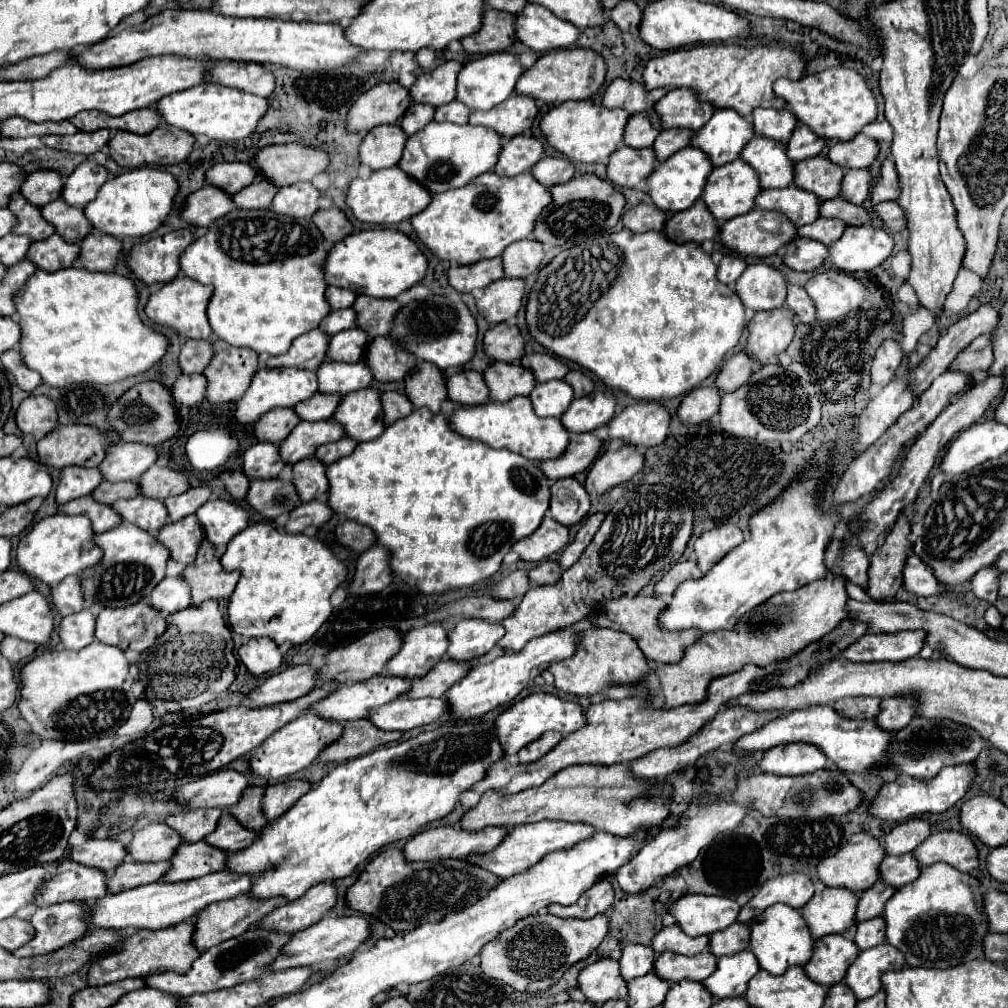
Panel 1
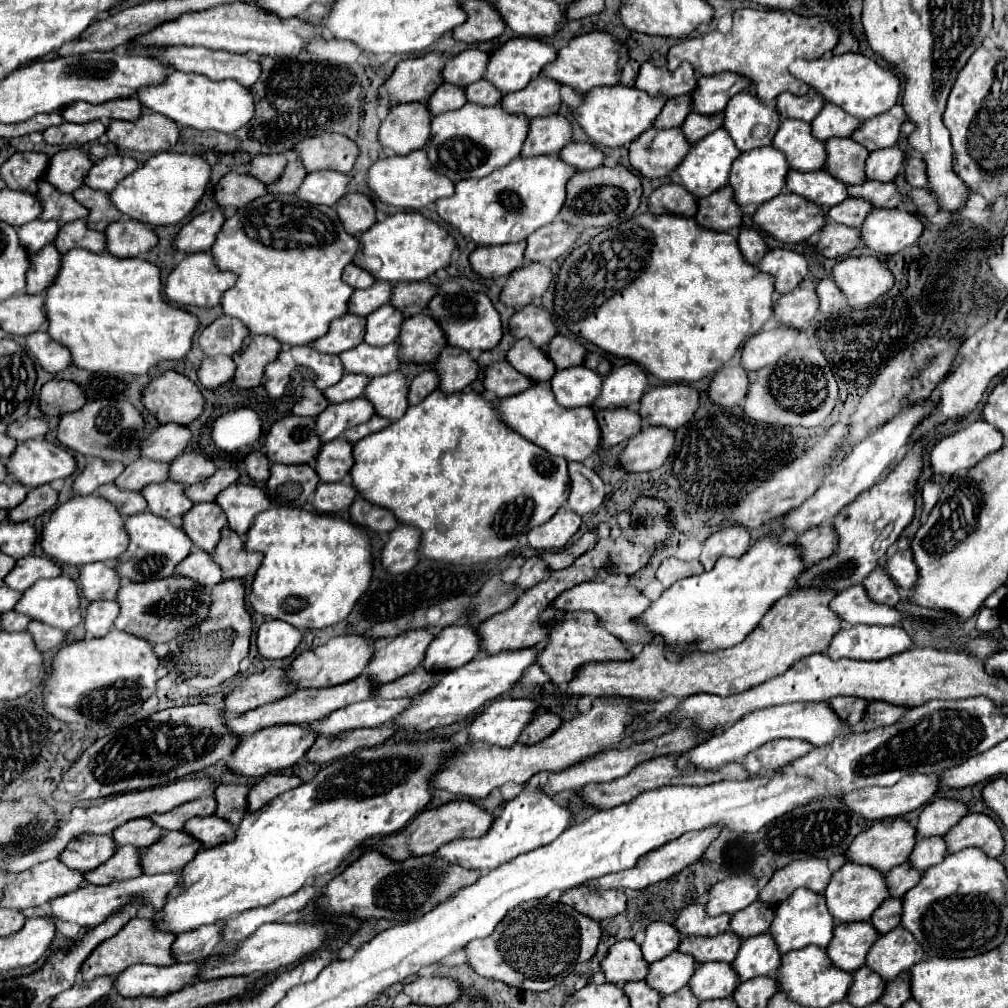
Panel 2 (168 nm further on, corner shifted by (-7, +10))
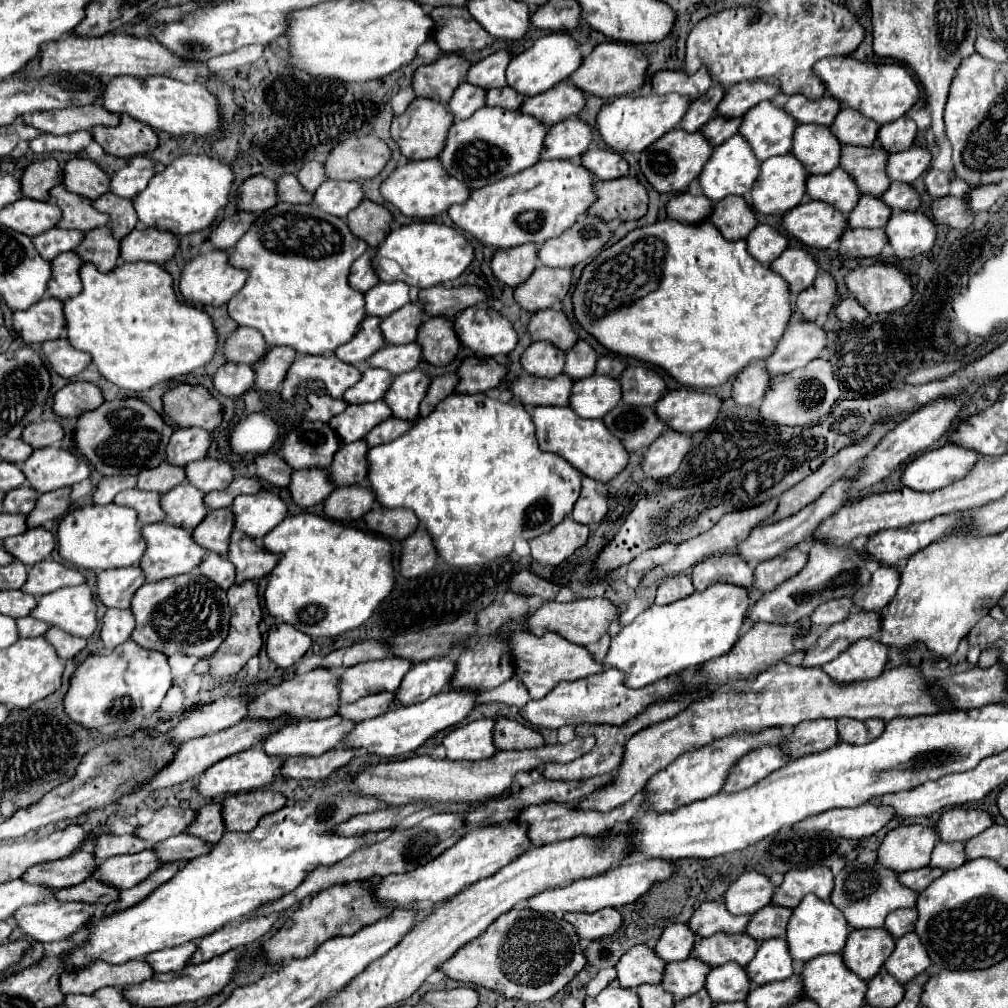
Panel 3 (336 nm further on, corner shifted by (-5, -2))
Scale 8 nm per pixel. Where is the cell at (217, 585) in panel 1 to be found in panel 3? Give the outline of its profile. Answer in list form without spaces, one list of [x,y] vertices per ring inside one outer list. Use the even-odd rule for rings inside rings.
[[[233,532],[229,538],[227,560],[235,566],[235,584],[243,584],[245,580],[259,580],[267,576],[279,558],[263,552],[259,542],[251,540],[243,532]]]

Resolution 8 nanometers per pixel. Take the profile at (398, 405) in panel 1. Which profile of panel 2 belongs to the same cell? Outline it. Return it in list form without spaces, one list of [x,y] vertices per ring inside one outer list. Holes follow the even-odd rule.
[[[429,368],[425,372],[421,372],[419,376],[413,378],[411,388],[409,388],[409,404],[419,404],[421,400],[425,400],[435,388],[439,386],[439,374],[435,368]]]

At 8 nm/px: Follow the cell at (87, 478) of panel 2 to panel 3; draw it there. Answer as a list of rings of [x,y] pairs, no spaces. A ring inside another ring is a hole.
[[[103,476],[93,492],[93,504],[109,504],[115,494],[135,488],[135,476]]]

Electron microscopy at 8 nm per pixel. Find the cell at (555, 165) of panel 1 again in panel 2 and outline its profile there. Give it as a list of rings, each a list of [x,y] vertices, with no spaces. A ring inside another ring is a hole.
[[[569,142],[559,156],[571,164],[577,166],[579,170],[591,170],[591,168],[599,168],[601,164],[605,164],[607,156],[603,154],[603,150],[599,150],[595,144],[589,142]]]

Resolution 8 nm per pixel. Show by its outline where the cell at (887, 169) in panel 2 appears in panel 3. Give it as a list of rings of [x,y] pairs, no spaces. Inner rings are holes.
[[[909,148],[899,154],[891,154],[885,166],[885,172],[889,180],[911,184],[915,178],[919,178],[929,168],[931,154],[923,148]]]

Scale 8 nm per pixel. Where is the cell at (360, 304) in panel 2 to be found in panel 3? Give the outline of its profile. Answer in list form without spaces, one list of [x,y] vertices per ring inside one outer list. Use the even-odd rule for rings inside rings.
[[[379,282],[365,294],[365,314],[385,318],[409,302],[407,284],[383,284]]]

